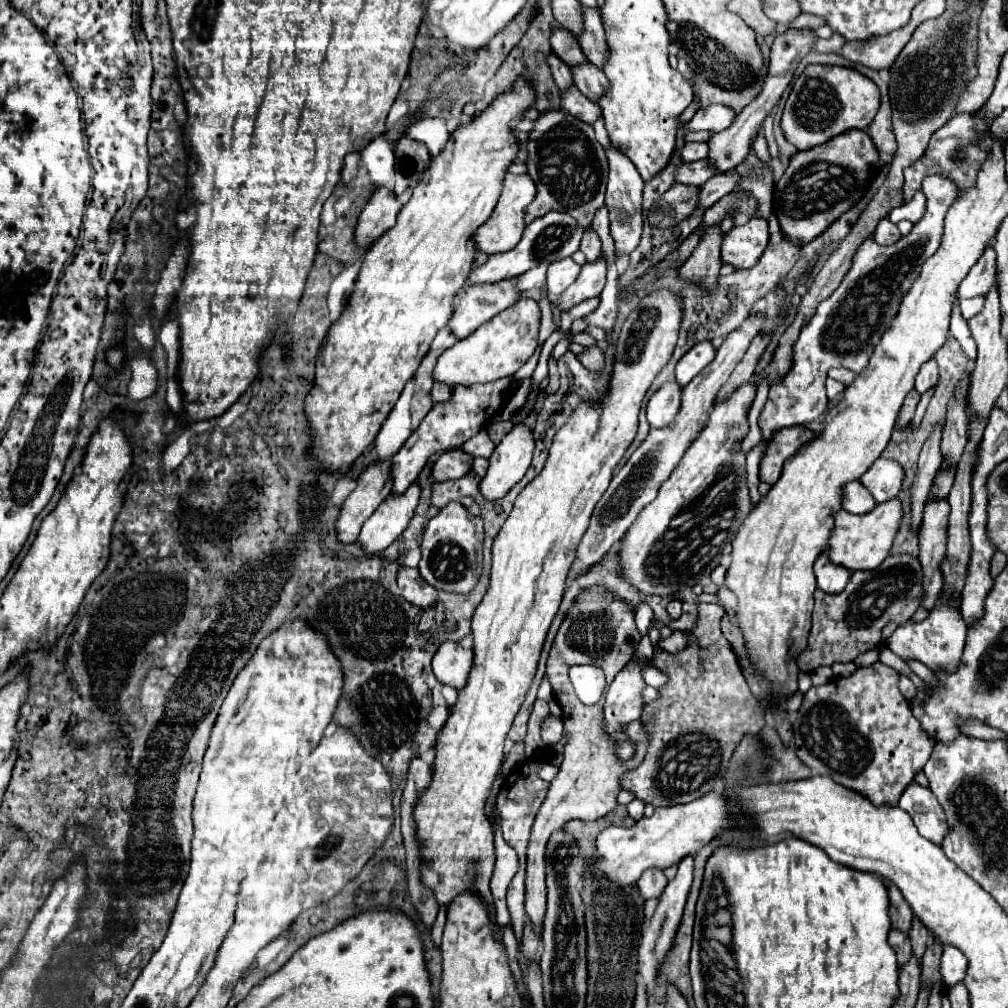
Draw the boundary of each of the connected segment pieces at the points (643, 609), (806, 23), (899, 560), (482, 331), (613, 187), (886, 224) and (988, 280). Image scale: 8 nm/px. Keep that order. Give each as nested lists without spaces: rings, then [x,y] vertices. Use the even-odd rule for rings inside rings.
[[[639,603],[635,617],[637,617],[637,629],[641,631],[641,635],[645,635],[647,625],[649,625],[649,621],[651,621],[651,617],[653,617],[651,605],[649,605],[649,603]]]
[[[803,13],[789,23],[789,27],[821,27],[821,25],[825,25],[825,19],[811,13]]]
[[[889,555],[883,565],[879,565],[879,569],[851,573],[847,587],[837,595],[825,595],[817,589],[809,643],[807,649],[803,649],[803,653],[797,657],[799,669],[811,673],[821,665],[849,663],[859,653],[869,651],[881,643],[881,629],[889,621],[895,621],[897,625],[909,621],[911,615],[919,609],[919,601],[923,599],[919,571],[921,563],[915,555]]]
[[[521,297],[513,307],[505,309],[503,313],[495,315],[487,325],[479,327],[475,333],[465,337],[463,341],[457,341],[451,349],[443,351],[437,365],[435,365],[435,379],[441,383],[453,385],[475,385],[475,383],[491,383],[501,377],[513,375],[519,371],[527,359],[533,355],[539,339],[539,321],[541,321],[541,309],[537,301],[529,297]]]
[[[615,147],[607,151],[607,159],[609,159],[609,185],[607,185],[605,203],[609,207],[609,219],[611,219],[609,229],[615,241],[615,255],[623,257],[629,255],[639,245],[639,237],[643,233],[643,185],[645,183],[637,173],[635,165]]]
[[[887,217],[877,223],[875,241],[879,241],[879,245],[893,245],[895,241],[899,241],[899,237],[901,237],[901,233],[899,233],[897,225],[893,225]]]
[[[991,247],[985,249],[981,259],[971,267],[971,273],[959,285],[959,299],[977,297],[991,289],[995,283],[995,251]]]

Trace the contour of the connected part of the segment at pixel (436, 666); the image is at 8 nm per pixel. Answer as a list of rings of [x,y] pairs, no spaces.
[[[445,641],[445,643],[439,645],[437,653],[433,655],[433,673],[435,673],[437,681],[441,685],[451,685],[457,691],[465,689],[465,683],[467,683],[467,677],[469,677],[471,669],[473,669],[473,651],[471,649],[463,649],[459,643]]]

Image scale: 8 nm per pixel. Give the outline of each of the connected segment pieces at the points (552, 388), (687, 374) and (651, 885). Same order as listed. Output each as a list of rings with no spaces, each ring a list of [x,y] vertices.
[[[553,355],[549,357],[549,385],[547,385],[547,393],[555,393],[559,389],[559,373],[557,373],[557,363],[553,359]]]
[[[703,341],[699,345],[695,345],[693,349],[689,349],[677,363],[675,367],[675,375],[677,375],[677,383],[683,387],[687,383],[691,383],[707,365],[711,365],[711,361],[715,359],[715,349],[709,341]]]
[[[647,869],[647,871],[643,871],[643,877],[639,877],[639,881],[637,881],[637,887],[639,887],[643,899],[659,897],[659,893],[663,893],[665,885],[667,885],[667,877],[665,877],[663,869]]]

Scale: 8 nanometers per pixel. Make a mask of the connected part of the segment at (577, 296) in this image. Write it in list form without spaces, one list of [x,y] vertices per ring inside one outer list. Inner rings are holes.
[[[601,253],[601,257],[593,263],[585,263],[581,267],[581,273],[575,281],[575,285],[571,285],[567,289],[567,293],[563,293],[561,297],[561,307],[563,311],[571,309],[573,305],[589,299],[589,297],[595,297],[603,291],[605,287],[605,275],[607,275],[607,261],[605,261],[605,255]]]

